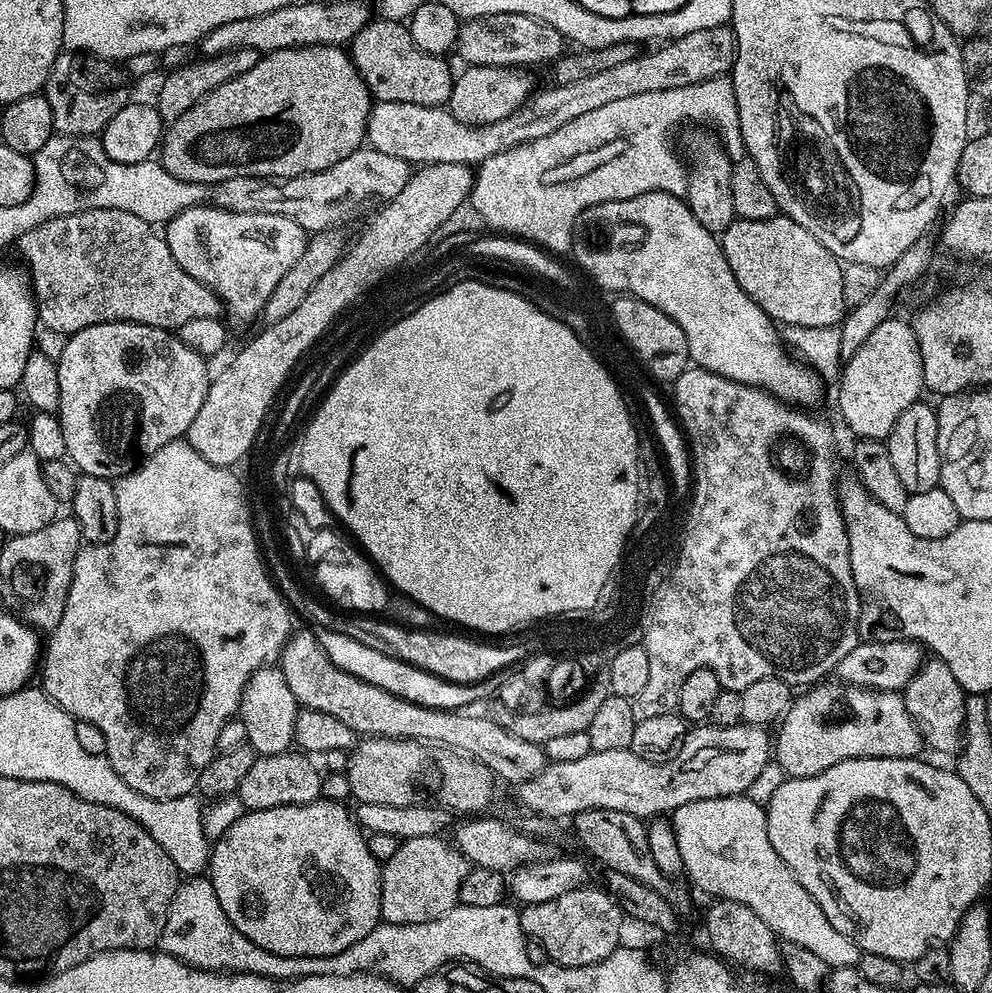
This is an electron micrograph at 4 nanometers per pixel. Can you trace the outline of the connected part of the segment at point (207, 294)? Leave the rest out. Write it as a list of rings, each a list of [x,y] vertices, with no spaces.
[[[86,210],[78,214],[66,214],[62,218],[52,218],[32,230],[24,233],[16,242],[21,256],[24,258],[28,270],[28,280],[36,302],[37,319],[39,323],[50,330],[58,330],[65,334],[71,334],[78,330],[86,330],[86,326],[98,326],[106,322],[134,322],[142,326],[154,326],[179,330],[185,322],[191,322],[193,318],[217,318],[221,315],[222,305],[220,300],[198,278],[190,278],[178,262],[170,254],[170,246],[164,241],[163,235],[153,225],[148,224],[138,214],[126,214],[126,210]]]

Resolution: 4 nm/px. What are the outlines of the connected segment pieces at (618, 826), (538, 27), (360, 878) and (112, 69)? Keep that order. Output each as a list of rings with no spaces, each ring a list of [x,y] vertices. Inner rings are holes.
[[[582,810],[571,821],[576,831],[576,840],[610,872],[626,874],[662,894],[672,903],[673,908],[683,910],[688,904],[688,892],[679,888],[676,882],[662,874],[658,866],[654,866],[654,858],[650,858],[646,839],[646,824],[634,814],[622,814],[622,810]]]
[[[490,14],[489,16],[479,16],[477,20],[464,20],[458,30],[458,38],[454,49],[455,55],[460,55],[465,65],[468,66],[498,66],[499,68],[524,68],[532,66],[528,64],[551,65],[552,61],[565,55],[566,41],[564,35],[554,26],[546,22],[536,20],[526,14]]]
[[[319,799],[309,804],[295,804],[294,806],[274,806],[270,810],[258,810],[257,812],[245,811],[243,816],[226,830],[226,834],[215,841],[210,848],[210,863],[206,869],[207,875],[214,886],[214,894],[218,894],[218,902],[222,902],[222,910],[226,910],[226,918],[230,918],[232,925],[254,946],[262,950],[270,950],[270,954],[282,954],[283,956],[333,956],[346,946],[354,946],[370,930],[381,923],[380,903],[382,902],[382,882],[380,881],[381,861],[374,858],[368,849],[368,836],[363,828],[356,822],[356,817],[347,808],[347,803],[338,800]]]
[[[61,51],[54,66],[50,66],[50,74],[42,89],[42,95],[50,104],[52,111],[53,129],[61,136],[95,137],[103,132],[104,127],[110,122],[110,118],[114,118],[114,114],[118,114],[118,110],[122,110],[122,106],[126,106],[130,102],[127,83],[129,84],[129,81],[126,79],[125,73],[111,60],[102,60],[98,56],[85,55],[83,52]]]

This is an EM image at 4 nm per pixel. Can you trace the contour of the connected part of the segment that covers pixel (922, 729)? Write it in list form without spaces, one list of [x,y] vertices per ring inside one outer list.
[[[928,658],[921,663],[919,670],[910,678],[902,689],[906,710],[918,730],[921,741],[936,752],[955,753],[961,747],[964,726],[964,687],[950,674],[950,666],[935,658]]]

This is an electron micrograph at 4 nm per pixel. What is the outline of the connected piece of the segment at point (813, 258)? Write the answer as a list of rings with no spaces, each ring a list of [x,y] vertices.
[[[777,214],[765,220],[732,221],[732,224],[719,237],[720,248],[726,254],[726,262],[738,278],[738,286],[754,298],[758,306],[777,325],[794,326],[830,326],[837,327],[844,318],[846,305],[842,294],[842,264],[835,254],[826,250],[826,246],[806,226],[798,226],[790,217]]]

